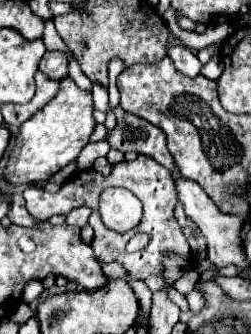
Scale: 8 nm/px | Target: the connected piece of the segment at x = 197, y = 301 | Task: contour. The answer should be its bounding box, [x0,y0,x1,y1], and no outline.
[185,289,207,313]

